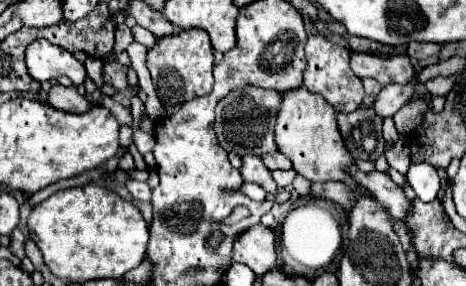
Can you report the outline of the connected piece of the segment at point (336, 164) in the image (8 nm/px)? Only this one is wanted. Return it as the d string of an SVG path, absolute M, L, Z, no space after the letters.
M305 87L289 89L283 93L281 105L277 109L277 121L275 121L275 143L283 155L287 155L293 161L293 169L303 175L309 181L343 181L349 187L357 187L357 183L347 175L347 169L353 167L353 159L349 151L345 149L341 141L341 133L337 129L337 113L331 109L321 95L309 93Z

